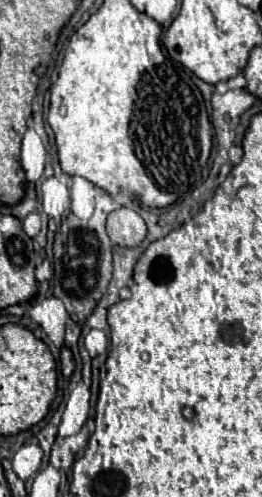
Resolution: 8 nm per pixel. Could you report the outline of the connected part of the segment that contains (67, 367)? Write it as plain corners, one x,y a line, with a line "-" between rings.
66,346
62,348
62,354
60,354
60,370
62,370
62,376
66,380
70,380
72,372
74,372
74,358
72,358
72,352

